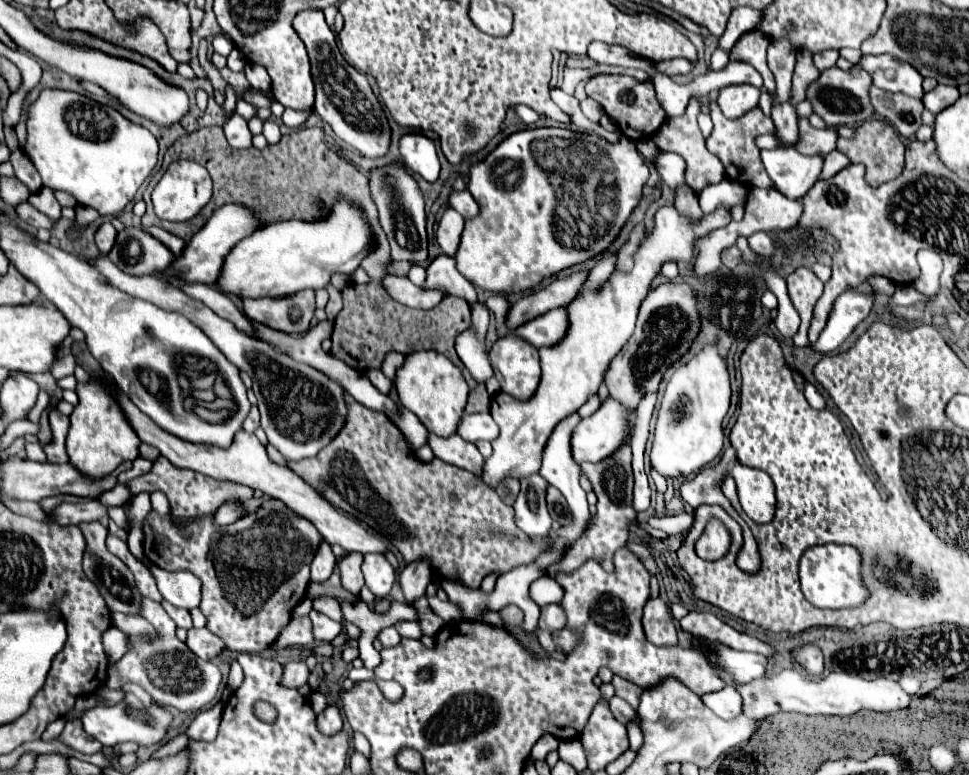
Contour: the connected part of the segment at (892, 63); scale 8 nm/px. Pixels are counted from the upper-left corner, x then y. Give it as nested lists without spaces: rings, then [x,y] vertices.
[[[889,54],[881,56],[861,56],[859,66],[867,70],[873,78],[873,84],[887,92],[901,92],[911,98],[923,98],[923,76],[909,66]]]

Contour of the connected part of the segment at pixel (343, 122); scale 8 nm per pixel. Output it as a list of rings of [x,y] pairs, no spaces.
[[[303,10],[295,16],[293,28],[305,42],[305,48],[309,52],[311,60],[311,74],[313,74],[313,84],[315,84],[315,104],[313,110],[333,128],[333,132],[359,150],[363,156],[383,156],[389,148],[389,138],[391,138],[391,128],[387,124],[385,112],[373,94],[367,78],[355,70],[351,64],[345,62],[341,56],[335,34],[327,26],[323,12],[321,10]]]

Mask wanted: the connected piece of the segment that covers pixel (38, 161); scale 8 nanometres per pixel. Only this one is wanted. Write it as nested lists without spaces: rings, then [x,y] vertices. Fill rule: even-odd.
[[[51,88],[41,90],[39,98],[29,106],[27,142],[23,150],[37,168],[43,186],[69,192],[77,198],[79,204],[93,206],[101,216],[121,212],[135,198],[139,186],[145,182],[145,178],[157,164],[157,140],[147,128],[129,122],[115,108],[99,104],[89,96]]]

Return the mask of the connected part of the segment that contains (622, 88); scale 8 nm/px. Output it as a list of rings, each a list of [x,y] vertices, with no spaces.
[[[597,74],[591,76],[587,86],[587,96],[597,100],[605,114],[615,122],[617,130],[631,140],[643,140],[649,138],[657,132],[657,128],[663,124],[665,120],[665,112],[661,112],[661,106],[657,104],[655,98],[655,90],[653,84],[647,82],[639,82],[633,76],[623,76],[623,74]]]

